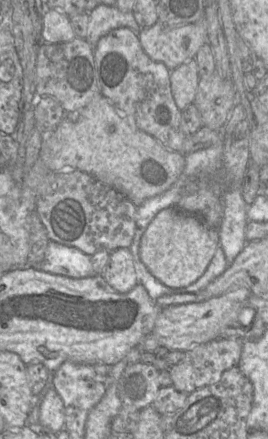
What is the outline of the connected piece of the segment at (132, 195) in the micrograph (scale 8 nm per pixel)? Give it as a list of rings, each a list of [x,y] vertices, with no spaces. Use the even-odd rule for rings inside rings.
[[[101,93],[79,111],[68,113],[49,132],[43,132],[40,159],[52,172],[79,170],[111,186],[136,207],[169,189],[185,168],[185,154],[166,149],[141,131],[132,117],[115,109]]]

